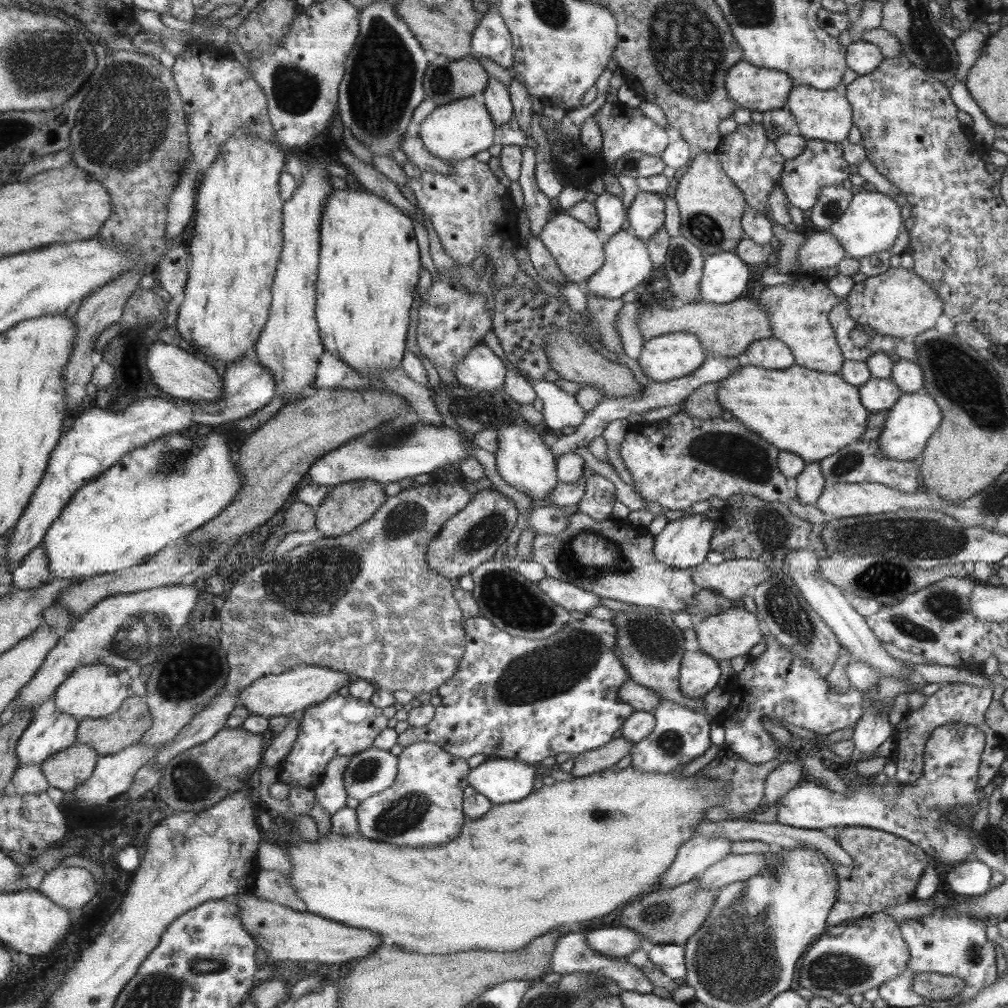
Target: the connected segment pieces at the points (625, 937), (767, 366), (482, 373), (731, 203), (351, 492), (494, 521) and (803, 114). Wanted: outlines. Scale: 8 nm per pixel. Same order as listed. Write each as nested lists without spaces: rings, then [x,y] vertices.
[[[625,927],[599,928],[593,932],[585,932],[587,947],[599,955],[619,959],[633,950],[643,946],[646,941]]]
[[[772,337],[753,341],[744,353],[751,366],[765,370],[783,370],[795,364],[791,348]]]
[[[476,344],[463,361],[457,362],[454,372],[458,385],[477,392],[501,391],[506,366],[484,344]]]
[[[700,153],[690,161],[674,191],[680,216],[679,234],[696,246],[703,258],[710,254],[732,251],[741,240],[741,219],[744,216],[742,192],[723,172],[715,153]]]
[[[364,480],[344,482],[330,487],[325,498],[314,508],[314,527],[323,534],[323,537],[336,537],[351,532],[356,526],[361,526],[384,504],[387,496],[382,485],[372,480]]]
[[[486,485],[475,488],[468,504],[451,516],[435,537],[429,539],[425,552],[428,566],[451,581],[470,574],[477,565],[493,559],[497,546],[503,544],[515,528],[516,518],[517,506],[512,499]]]
[[[796,85],[788,94],[786,108],[795,120],[796,133],[804,139],[841,143],[851,128],[852,108],[849,108],[847,101],[843,92],[839,90],[817,90],[809,85]]]

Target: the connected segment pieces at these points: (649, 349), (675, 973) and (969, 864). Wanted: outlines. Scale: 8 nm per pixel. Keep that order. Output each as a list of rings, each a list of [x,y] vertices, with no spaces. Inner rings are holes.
[[[679,332],[644,342],[637,363],[649,381],[665,383],[700,369],[705,357],[697,336]]]
[[[652,945],[647,951],[648,959],[665,976],[681,982],[686,973],[684,947],[676,945]]]
[[[975,858],[955,865],[945,875],[949,888],[959,896],[972,897],[985,894],[989,890],[991,870]]]

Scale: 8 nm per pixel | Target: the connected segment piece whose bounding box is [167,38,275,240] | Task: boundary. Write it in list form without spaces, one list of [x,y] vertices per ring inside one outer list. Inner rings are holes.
[[[204,38],[191,39],[186,51],[174,58],[170,69],[173,71],[173,78],[176,79],[176,86],[180,89],[181,98],[184,99],[190,152],[185,174],[173,190],[172,201],[167,208],[167,234],[172,240],[178,238],[187,222],[192,220],[196,183],[202,171],[210,168],[219,147],[229,140],[237,129],[256,134],[257,138],[273,139],[275,136],[269,122],[263,91],[249,71],[234,58],[227,45],[216,47]]]

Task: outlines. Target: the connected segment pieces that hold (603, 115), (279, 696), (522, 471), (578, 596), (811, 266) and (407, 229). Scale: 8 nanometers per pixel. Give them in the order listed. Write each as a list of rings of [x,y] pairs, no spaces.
[[[604,102],[593,114],[602,138],[601,155],[603,164],[612,167],[626,152],[642,152],[647,156],[660,155],[668,145],[664,128],[649,120],[638,107],[632,108],[617,103]]]
[[[301,663],[291,670],[281,674],[270,674],[258,678],[251,685],[240,690],[236,698],[236,706],[244,706],[248,714],[255,714],[269,719],[272,716],[291,716],[293,712],[325,701],[329,696],[351,682],[352,677],[341,671],[331,670],[321,666],[309,666]]]
[[[512,421],[498,425],[496,439],[498,447],[493,456],[497,474],[509,486],[513,486],[515,490],[522,492],[527,498],[538,500],[539,504],[543,504],[557,484],[557,478],[555,478],[556,463],[549,448],[543,444],[543,440],[535,432],[531,432],[531,428],[525,430]]]
[[[545,575],[536,582],[536,587],[549,597],[553,605],[557,605],[569,613],[577,611],[585,614],[591,608],[600,605],[600,599],[592,591],[586,591],[573,583],[563,582],[561,579]]]
[[[827,231],[812,233],[806,238],[798,251],[798,260],[801,266],[796,275],[814,275],[816,269],[831,268],[846,257],[844,248],[838,240]]]
[[[364,188],[333,189],[328,197],[324,198],[323,214],[320,218],[320,250],[319,250],[319,276],[316,280],[316,323],[319,328],[320,339],[324,341],[324,348],[327,352],[335,352],[343,364],[349,364],[357,372],[365,370],[372,377],[377,378],[379,374],[393,370],[395,366],[400,366],[404,360],[405,354],[405,332],[409,326],[409,310],[413,304],[415,296],[415,284],[418,283],[421,262],[419,262],[419,248],[413,238],[413,224],[409,216],[405,215],[396,206],[393,206],[388,200],[370,193]]]

